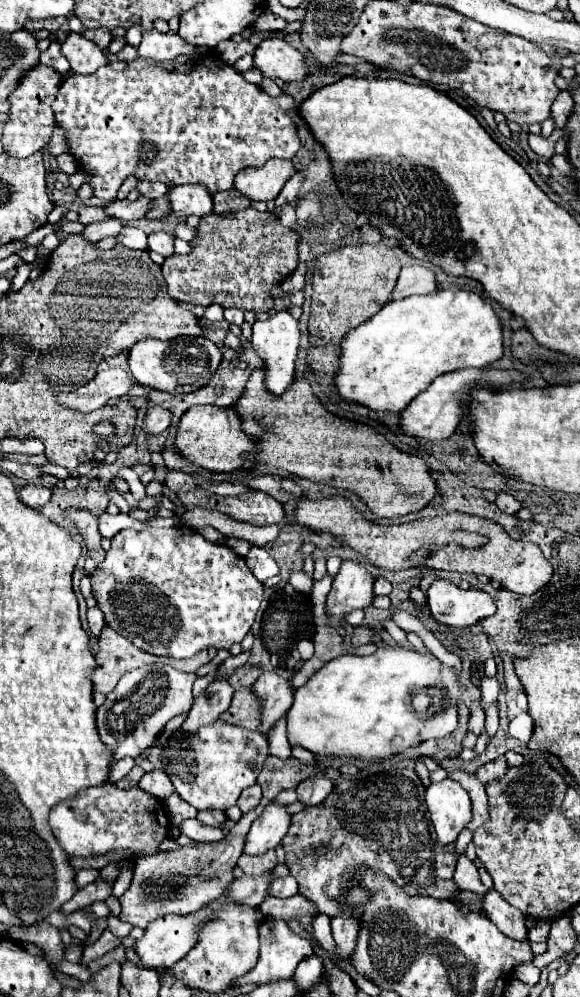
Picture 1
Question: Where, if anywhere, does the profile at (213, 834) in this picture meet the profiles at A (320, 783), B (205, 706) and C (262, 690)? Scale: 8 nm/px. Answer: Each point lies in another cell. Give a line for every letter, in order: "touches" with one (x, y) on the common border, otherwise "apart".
A: apart
B: apart
C: apart

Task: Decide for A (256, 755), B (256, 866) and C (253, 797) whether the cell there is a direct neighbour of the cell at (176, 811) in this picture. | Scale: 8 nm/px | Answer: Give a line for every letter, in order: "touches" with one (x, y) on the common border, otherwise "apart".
A: touches (186, 801)
B: apart
C: apart

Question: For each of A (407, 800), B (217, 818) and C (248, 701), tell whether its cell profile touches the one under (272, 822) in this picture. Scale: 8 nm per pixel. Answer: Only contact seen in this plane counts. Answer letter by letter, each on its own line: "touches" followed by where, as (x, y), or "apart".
A: touches (287, 830)
B: apart
C: apart

